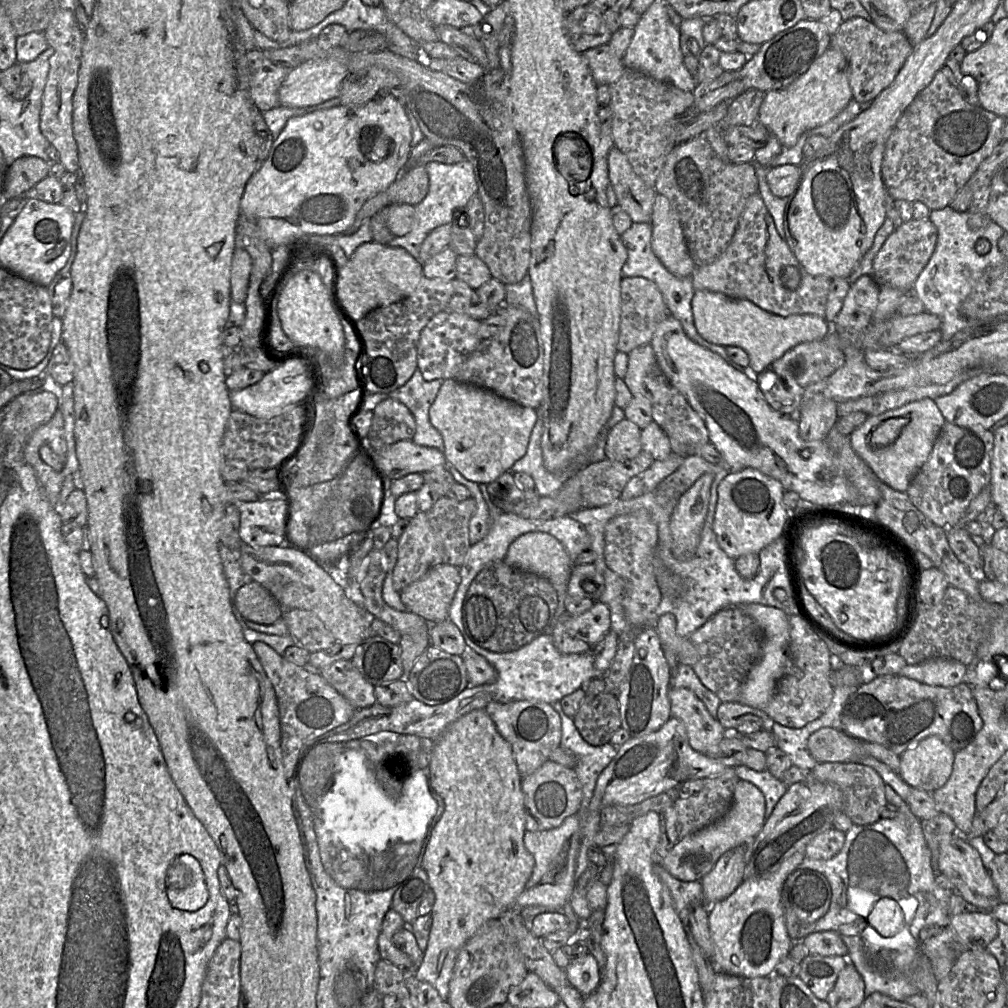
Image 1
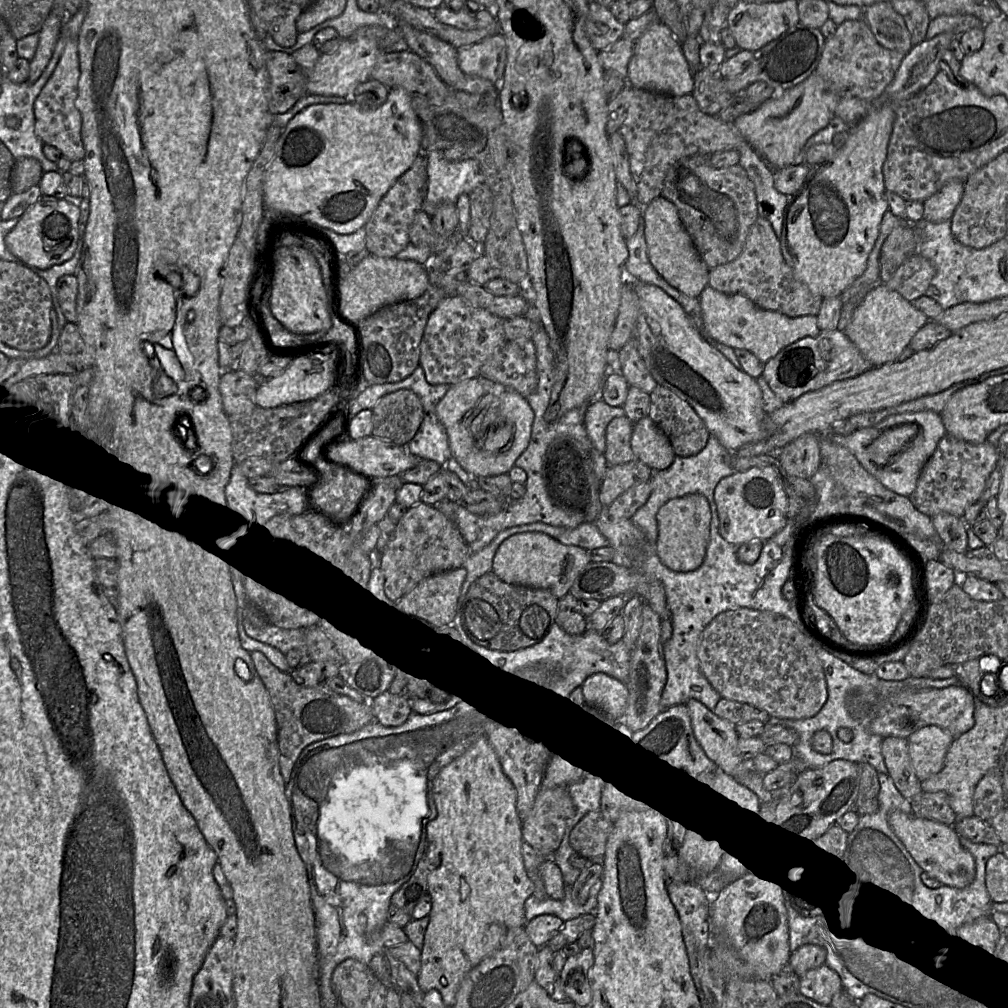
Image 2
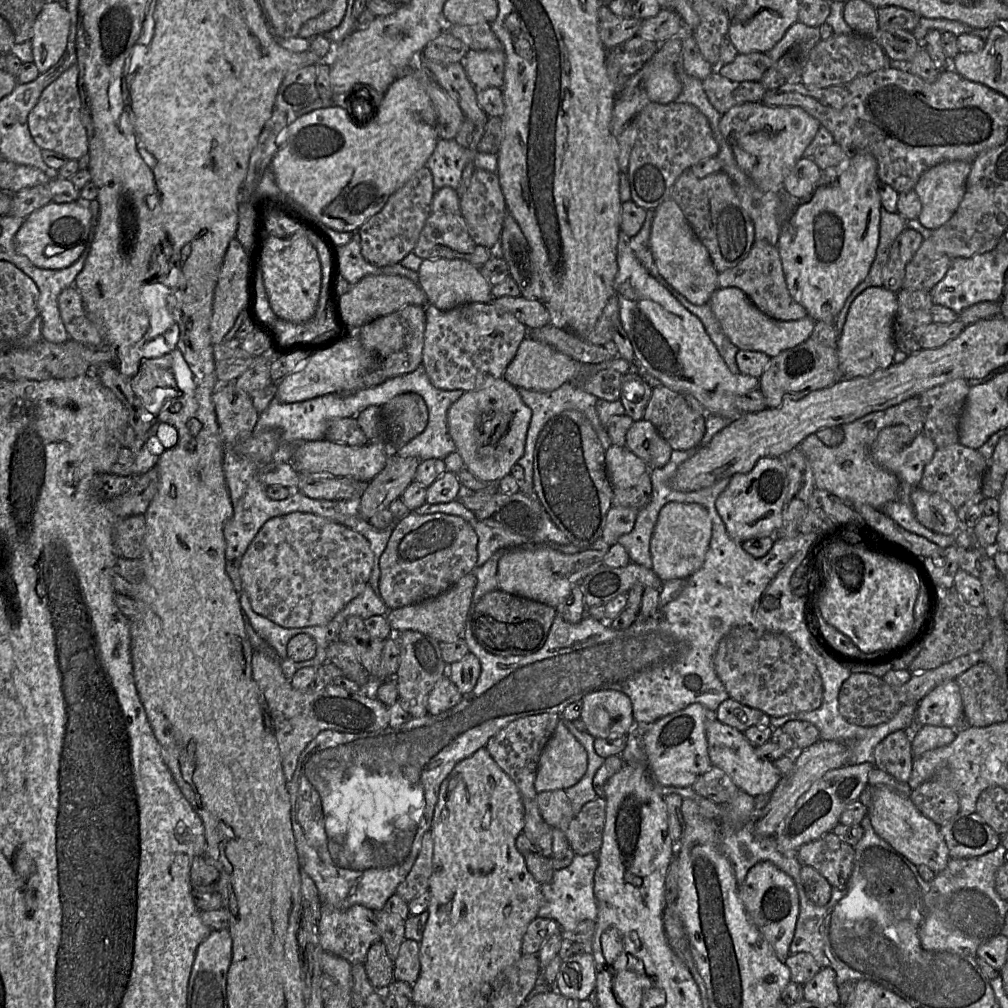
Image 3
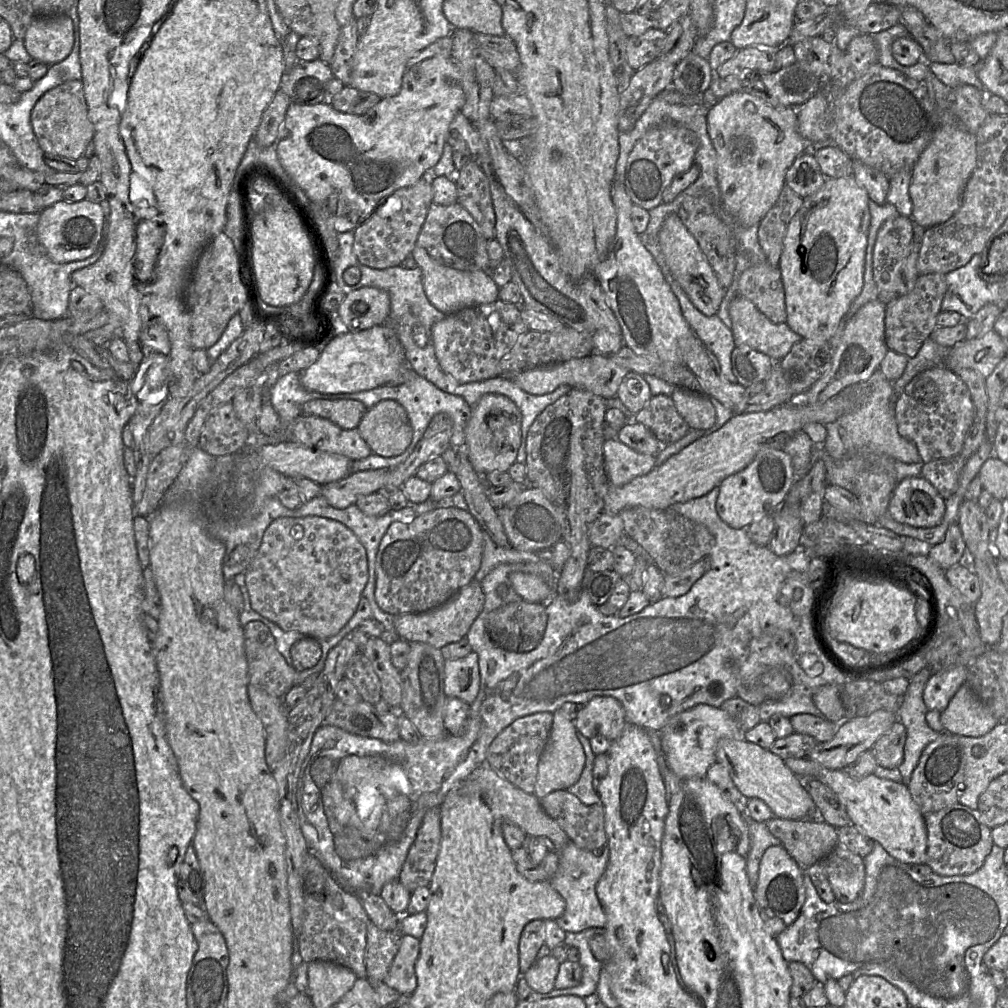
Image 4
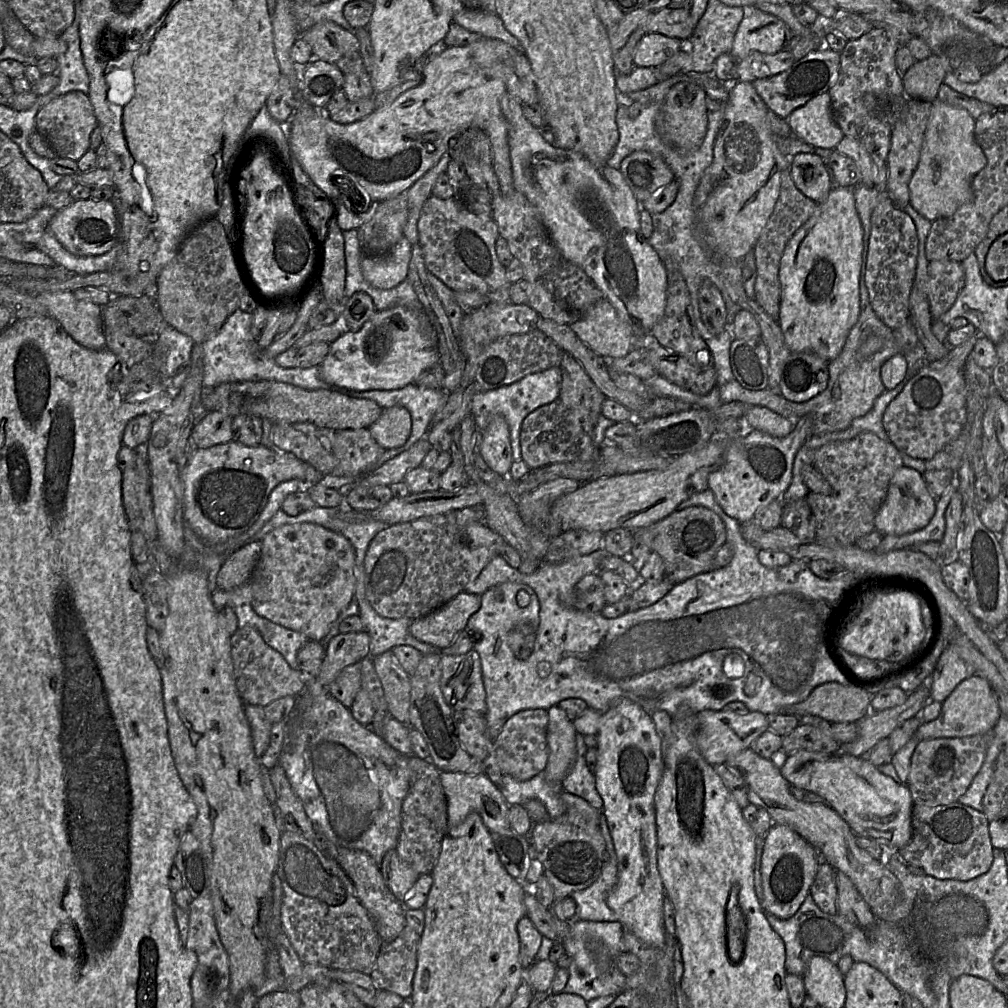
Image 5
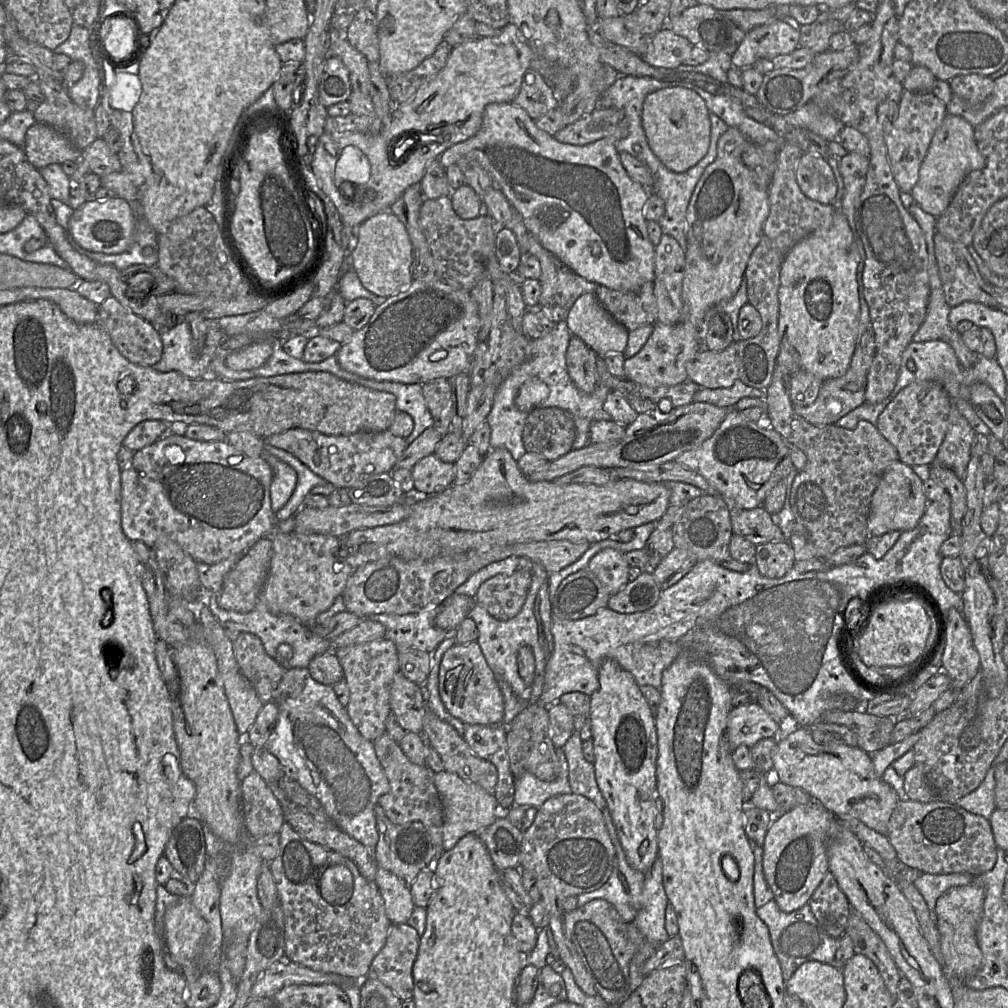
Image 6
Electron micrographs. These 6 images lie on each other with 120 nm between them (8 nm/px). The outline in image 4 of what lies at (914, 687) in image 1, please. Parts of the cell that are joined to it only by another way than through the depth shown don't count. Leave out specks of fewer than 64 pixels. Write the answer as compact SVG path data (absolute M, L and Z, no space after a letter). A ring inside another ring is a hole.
M955 665L931 675L923 691L923 701L928 711L943 712L958 689L966 683L967 667Z

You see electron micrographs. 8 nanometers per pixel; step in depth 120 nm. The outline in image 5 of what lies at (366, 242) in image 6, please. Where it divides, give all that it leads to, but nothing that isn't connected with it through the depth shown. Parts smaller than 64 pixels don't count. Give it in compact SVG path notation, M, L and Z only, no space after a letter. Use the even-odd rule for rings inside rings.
M405 236L384 255L370 255L362 249L363 277L373 287L394 288L407 278L411 255L412 244Z

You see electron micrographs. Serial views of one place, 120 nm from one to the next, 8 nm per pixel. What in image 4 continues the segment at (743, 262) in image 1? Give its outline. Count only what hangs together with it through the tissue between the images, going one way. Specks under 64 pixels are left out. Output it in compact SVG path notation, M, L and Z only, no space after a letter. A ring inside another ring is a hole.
M766 261L746 269L738 279L737 291L771 322L786 323L785 292L779 266Z

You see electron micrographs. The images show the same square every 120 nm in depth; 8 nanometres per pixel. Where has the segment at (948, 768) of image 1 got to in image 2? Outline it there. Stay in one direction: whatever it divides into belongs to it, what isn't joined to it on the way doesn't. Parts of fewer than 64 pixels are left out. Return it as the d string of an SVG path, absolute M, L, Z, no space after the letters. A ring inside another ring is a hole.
M925 726L908 738L908 753L913 770L920 782L939 773L954 738L938 726Z

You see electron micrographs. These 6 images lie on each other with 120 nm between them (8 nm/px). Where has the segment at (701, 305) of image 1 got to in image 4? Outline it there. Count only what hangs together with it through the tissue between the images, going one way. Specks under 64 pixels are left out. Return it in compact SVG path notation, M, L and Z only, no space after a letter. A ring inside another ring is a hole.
M736 296L729 305L731 331L735 346L749 346L779 362L791 350L792 346L802 340L786 323L775 324L762 314L756 306L744 298Z

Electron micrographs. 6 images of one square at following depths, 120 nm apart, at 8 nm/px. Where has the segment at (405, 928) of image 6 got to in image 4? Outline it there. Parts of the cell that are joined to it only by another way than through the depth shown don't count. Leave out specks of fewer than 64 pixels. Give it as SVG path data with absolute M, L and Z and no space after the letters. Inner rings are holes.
M402 935L398 951L383 982L399 994L410 996L417 986L415 964L419 952L420 940L410 935Z

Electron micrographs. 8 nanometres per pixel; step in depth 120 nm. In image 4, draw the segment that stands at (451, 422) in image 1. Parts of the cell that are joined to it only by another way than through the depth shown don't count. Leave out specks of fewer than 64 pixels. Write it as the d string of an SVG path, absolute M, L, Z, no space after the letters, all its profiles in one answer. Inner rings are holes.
M485 394L471 407L471 416L465 429L463 448L470 464L479 475L489 472L508 472L516 462L521 444L521 412L509 398L499 394Z

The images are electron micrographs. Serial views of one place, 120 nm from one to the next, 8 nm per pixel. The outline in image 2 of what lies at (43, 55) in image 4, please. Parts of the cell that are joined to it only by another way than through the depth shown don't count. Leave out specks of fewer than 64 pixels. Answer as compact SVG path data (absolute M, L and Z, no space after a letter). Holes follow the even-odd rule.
M51 11L39 31L39 42L36 53L29 62L28 83L36 82L46 68L61 35L61 29L62 19Z

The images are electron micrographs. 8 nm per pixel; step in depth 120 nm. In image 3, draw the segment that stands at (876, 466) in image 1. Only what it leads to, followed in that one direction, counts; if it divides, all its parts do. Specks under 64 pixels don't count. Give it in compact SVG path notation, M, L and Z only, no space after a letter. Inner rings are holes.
M903 424L883 428L871 447L872 457L878 465L894 473L901 483L913 488L919 487L924 468L936 451L935 443L924 431L914 431Z

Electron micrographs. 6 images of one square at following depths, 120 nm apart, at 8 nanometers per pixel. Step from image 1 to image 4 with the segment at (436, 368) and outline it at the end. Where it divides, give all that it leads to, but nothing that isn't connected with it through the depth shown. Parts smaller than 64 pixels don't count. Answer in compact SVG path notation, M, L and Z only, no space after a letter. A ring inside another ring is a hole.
M498 298L491 304L472 306L446 315L432 326L432 338L442 370L461 383L469 383L498 377L500 360L528 330L520 305Z

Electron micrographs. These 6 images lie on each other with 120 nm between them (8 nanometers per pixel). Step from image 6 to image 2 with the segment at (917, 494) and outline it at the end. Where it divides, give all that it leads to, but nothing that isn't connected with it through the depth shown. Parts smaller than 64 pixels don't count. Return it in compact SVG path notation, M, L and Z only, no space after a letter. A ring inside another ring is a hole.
M940 513L931 518L945 549L962 553L968 550L967 525L962 518Z

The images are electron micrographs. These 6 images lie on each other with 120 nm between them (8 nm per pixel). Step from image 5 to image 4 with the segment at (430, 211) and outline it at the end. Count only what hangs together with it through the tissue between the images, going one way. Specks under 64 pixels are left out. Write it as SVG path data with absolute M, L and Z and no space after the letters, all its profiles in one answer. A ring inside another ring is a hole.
M432 202L416 241L438 263L464 271L490 271L487 244L476 221L458 202L451 205Z

